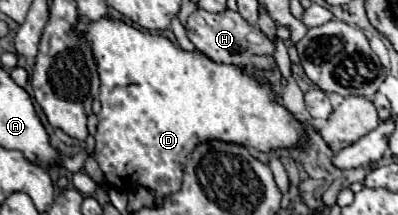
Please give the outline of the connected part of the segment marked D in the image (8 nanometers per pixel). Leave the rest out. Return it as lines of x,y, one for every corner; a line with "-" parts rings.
81,18
79,30
87,32
87,38
93,42
99,64
101,112
97,114
99,128
95,134
93,158
99,162
109,186
119,188
119,180
123,180
123,184
139,184
157,196
167,196
181,188
185,156
197,142
215,138
269,152
297,146
303,138
303,128
297,118
275,104
275,98
265,84
247,76
247,72
239,72
239,68
215,64
199,52
185,52
163,36
141,32
119,20
103,18
99,22
89,22
87,18

